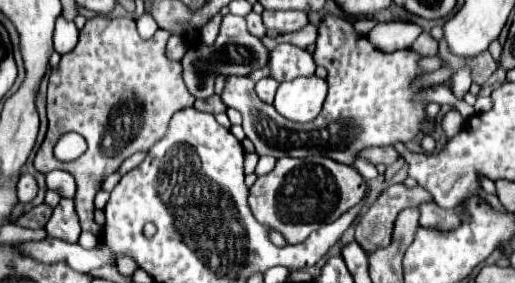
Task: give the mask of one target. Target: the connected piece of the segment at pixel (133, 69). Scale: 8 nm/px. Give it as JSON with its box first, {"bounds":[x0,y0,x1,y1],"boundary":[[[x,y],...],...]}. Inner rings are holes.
{"bounds":[35,16,195,236],"boundary":[[[95,16],[87,20],[81,30],[75,50],[65,54],[59,68],[49,76],[49,130],[37,150],[35,168],[43,174],[51,170],[65,170],[73,174],[77,182],[75,208],[81,228],[93,232],[95,236],[103,232],[93,218],[93,200],[101,190],[103,180],[113,174],[125,158],[135,152],[149,150],[155,142],[159,142],[167,132],[171,116],[179,108],[193,106],[195,102],[181,78],[181,62],[173,62],[165,56],[169,36],[171,34],[167,34],[167,30],[157,30],[151,40],[143,40],[137,34],[133,18]],[[67,132],[81,134],[89,146],[87,152],[73,162],[61,162],[53,154],[53,146]]]}

